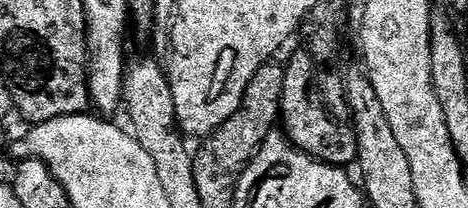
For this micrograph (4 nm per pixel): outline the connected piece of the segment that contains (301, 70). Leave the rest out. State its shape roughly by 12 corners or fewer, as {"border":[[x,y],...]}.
{"border":[[315,60],[285,64],[282,131],[322,164],[354,165],[354,127],[331,116]]}

